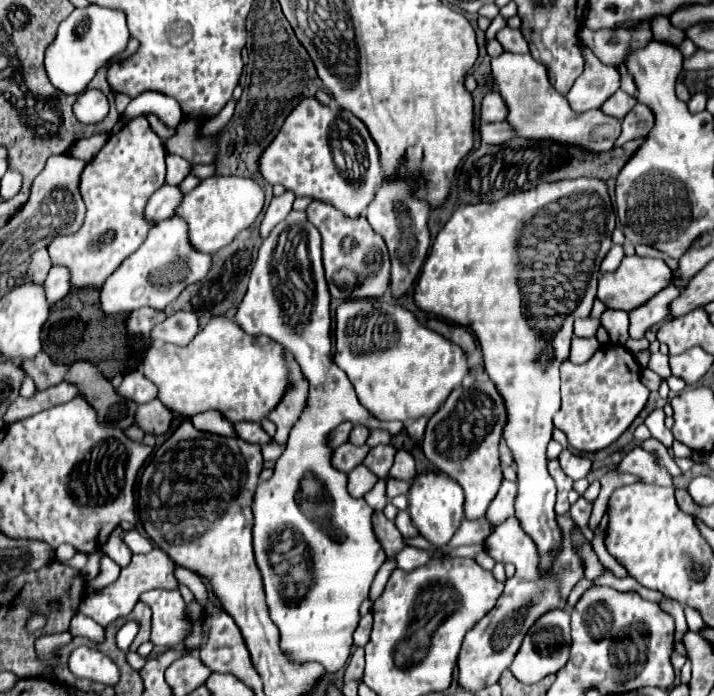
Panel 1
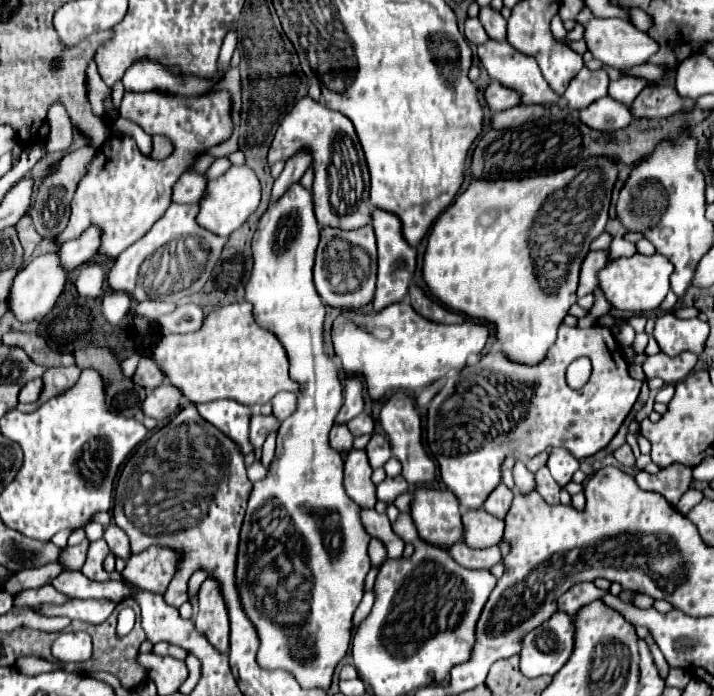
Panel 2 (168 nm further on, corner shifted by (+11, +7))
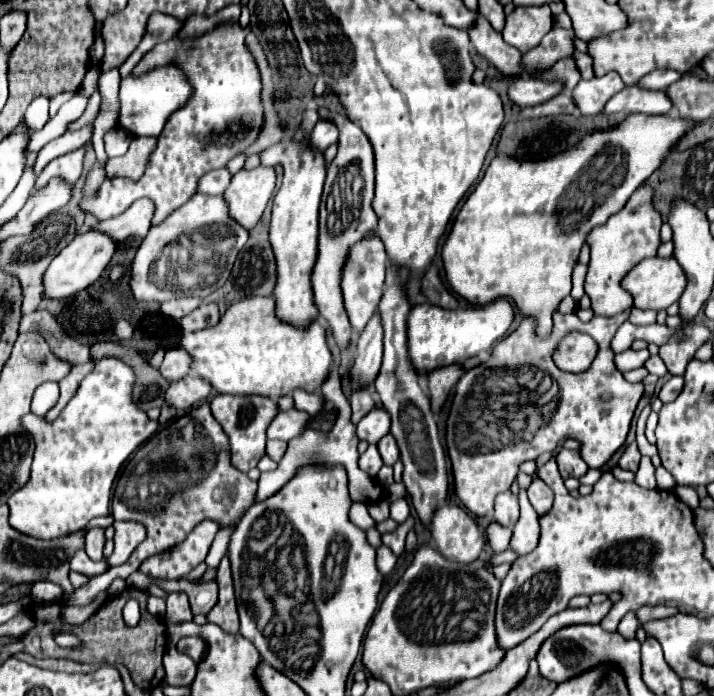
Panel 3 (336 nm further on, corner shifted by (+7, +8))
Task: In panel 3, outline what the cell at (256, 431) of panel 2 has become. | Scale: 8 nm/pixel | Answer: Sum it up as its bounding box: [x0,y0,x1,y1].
[268,410,308,440]

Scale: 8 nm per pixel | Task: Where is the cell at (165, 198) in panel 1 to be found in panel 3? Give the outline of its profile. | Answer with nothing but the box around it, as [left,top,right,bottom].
[198,168,230,194]

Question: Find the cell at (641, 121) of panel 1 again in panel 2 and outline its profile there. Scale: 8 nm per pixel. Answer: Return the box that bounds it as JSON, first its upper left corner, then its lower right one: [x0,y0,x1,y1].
[630,85,694,119]

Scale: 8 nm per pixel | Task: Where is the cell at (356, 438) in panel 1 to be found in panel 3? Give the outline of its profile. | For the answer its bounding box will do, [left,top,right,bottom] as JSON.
[356,408,390,444]

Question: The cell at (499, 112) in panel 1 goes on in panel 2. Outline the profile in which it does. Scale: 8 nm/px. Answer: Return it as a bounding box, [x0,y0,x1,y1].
[486,81,520,111]

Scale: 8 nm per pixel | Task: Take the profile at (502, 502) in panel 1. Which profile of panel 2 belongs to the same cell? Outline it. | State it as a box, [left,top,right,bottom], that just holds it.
[484,483,514,519]

